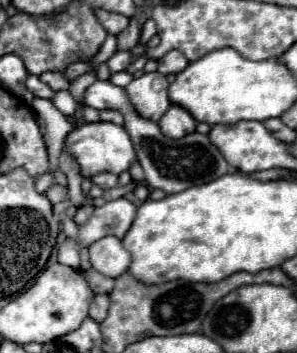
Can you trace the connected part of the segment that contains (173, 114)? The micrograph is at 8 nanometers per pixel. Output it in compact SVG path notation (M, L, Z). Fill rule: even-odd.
M171 105L169 111L163 115L163 119L159 121L159 129L169 139L181 139L183 135L189 135L191 131L195 131L195 127L197 127L195 119L179 105Z

